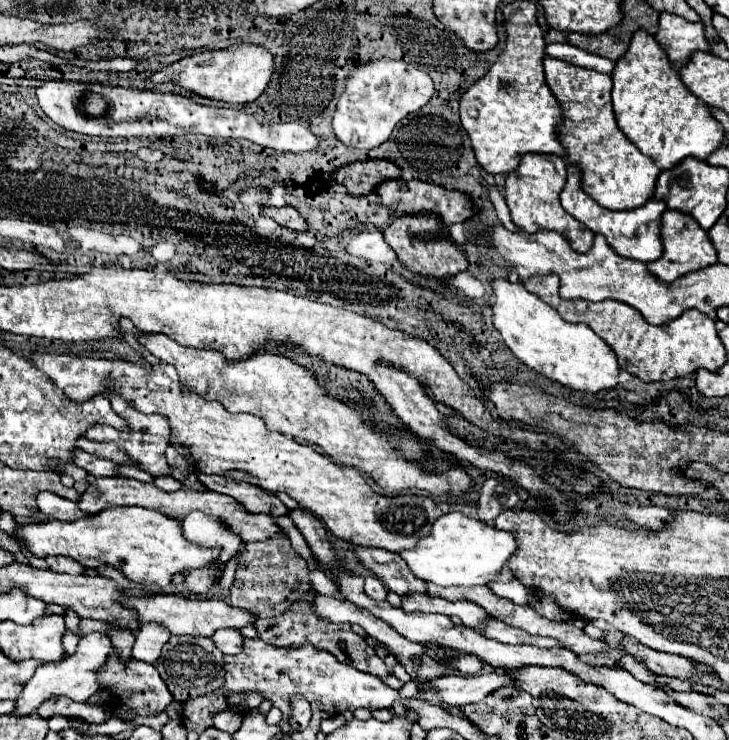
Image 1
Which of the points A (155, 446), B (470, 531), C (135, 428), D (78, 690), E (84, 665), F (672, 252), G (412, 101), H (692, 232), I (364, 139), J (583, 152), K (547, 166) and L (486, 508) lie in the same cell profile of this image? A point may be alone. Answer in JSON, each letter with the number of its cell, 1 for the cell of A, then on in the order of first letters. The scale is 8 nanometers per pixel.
{"A":1,"B":2,"C":1,"D":3,"E":3,"F":4,"G":5,"H":4,"I":5,"J":6,"K":7,"L":8}

